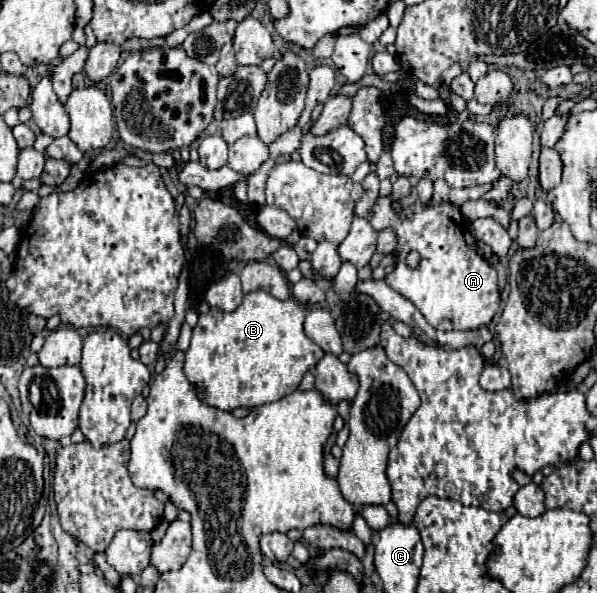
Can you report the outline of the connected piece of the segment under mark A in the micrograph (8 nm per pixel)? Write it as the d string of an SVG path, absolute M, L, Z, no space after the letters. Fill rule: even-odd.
M385 195L377 199L369 223L377 233L393 227L397 235L397 255L395 269L385 275L385 283L399 295L411 299L415 307L423 311L423 317L433 329L467 331L479 329L493 319L501 303L497 269L477 253L471 223L463 219L457 205L437 203L433 199L429 203L415 201L409 207L401 207L399 213L393 209L393 195ZM409 251L417 251L421 255L417 269L409 269L405 265Z

